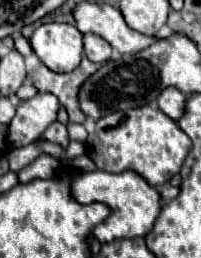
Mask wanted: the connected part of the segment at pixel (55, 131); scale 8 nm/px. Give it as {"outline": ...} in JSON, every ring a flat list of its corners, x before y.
{"outline":[[54,121,40,137,38,141,50,141,50,143,60,143,62,147,68,145,68,131,66,131,66,125]]}

